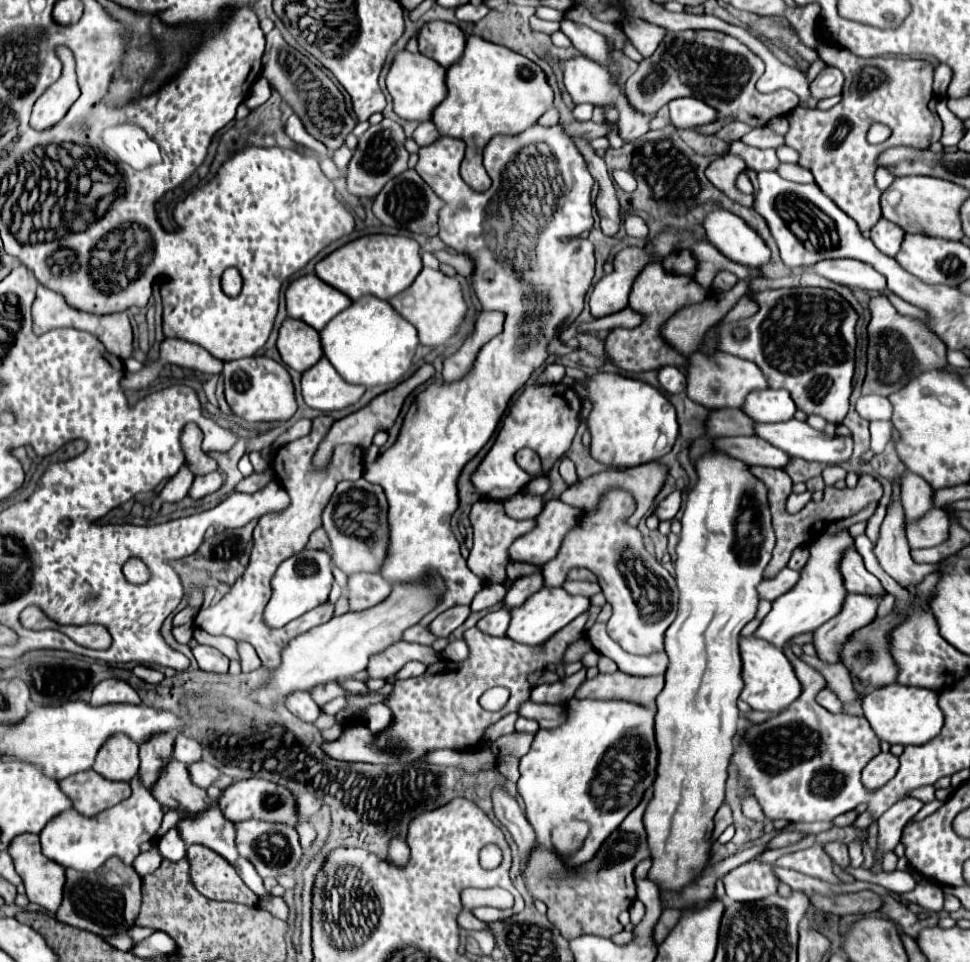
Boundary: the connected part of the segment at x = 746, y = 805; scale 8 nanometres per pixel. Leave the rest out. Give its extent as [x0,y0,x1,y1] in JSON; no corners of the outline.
[742,797,766,823]

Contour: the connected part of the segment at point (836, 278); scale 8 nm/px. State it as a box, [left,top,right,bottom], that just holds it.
[814,259,886,291]

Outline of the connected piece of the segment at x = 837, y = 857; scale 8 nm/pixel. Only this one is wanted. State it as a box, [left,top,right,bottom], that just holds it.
[824,841,850,869]

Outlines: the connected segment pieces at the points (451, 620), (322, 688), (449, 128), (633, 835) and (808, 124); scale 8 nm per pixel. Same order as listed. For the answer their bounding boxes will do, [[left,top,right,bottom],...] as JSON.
[[430,607,470,637],[310,683,346,707],[432,35,554,191],[522,787,653,939],[786,42,942,231]]

